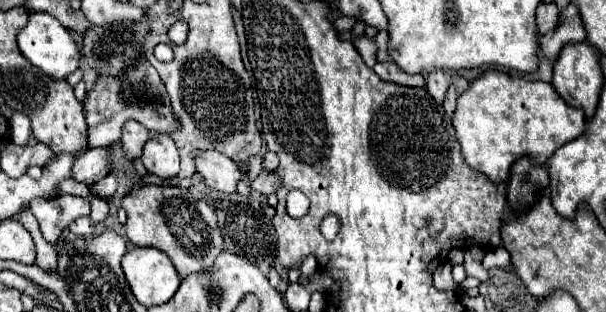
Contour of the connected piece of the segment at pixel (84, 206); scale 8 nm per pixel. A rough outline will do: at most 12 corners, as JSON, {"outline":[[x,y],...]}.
{"outline":[[81,196],[35,198],[29,210],[43,238],[55,244],[65,226],[89,216]]}

